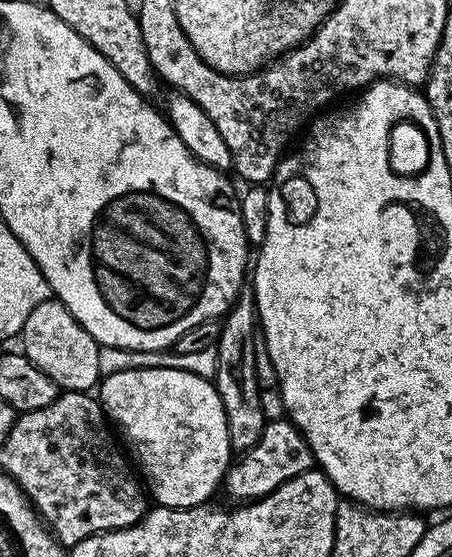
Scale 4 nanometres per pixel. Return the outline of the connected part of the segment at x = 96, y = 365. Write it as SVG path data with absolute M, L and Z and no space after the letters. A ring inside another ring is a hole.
M49 300L38 304L30 312L22 331L24 346L22 353L30 359L50 380L56 382L61 391L78 390L88 392L102 378L102 347L96 342L72 313L59 300ZM92 386L92 387L91 387Z

